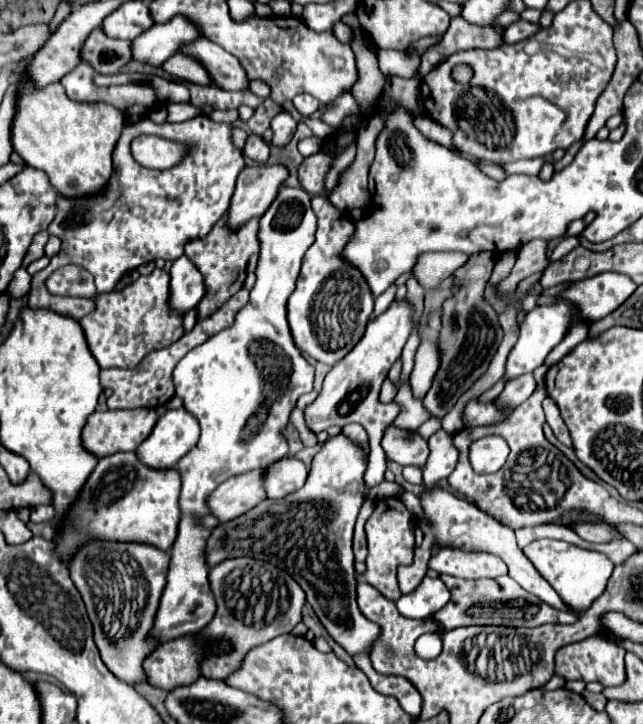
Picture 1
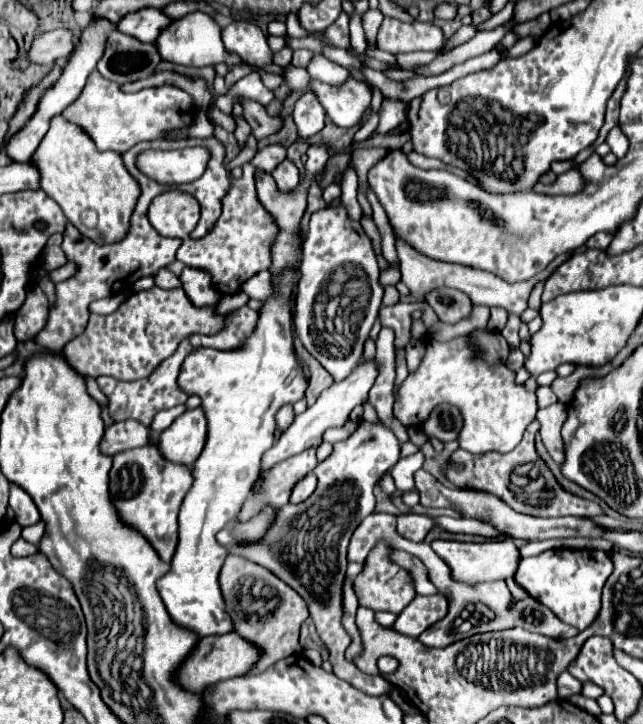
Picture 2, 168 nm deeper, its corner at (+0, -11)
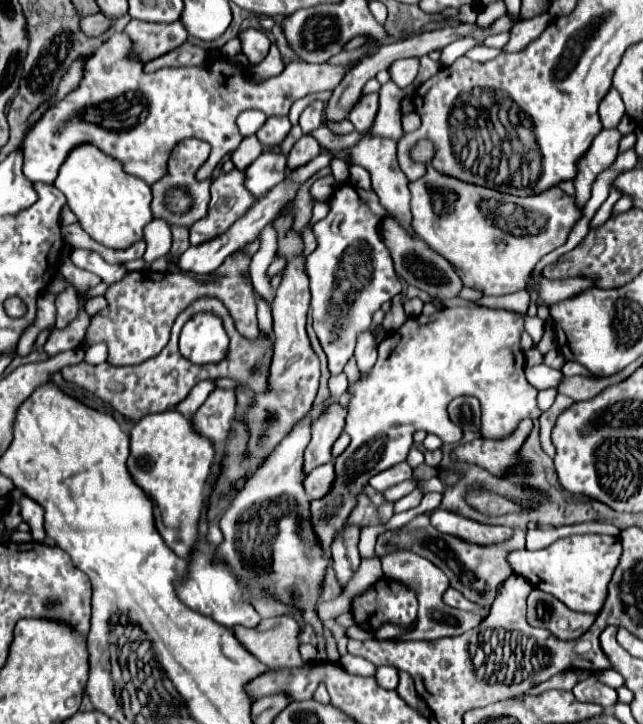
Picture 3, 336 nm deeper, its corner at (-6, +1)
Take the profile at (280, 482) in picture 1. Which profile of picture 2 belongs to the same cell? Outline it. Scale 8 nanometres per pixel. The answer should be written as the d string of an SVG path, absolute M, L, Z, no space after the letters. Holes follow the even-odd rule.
M309 474L309 476L301 478L301 480L293 486L293 492L291 492L289 502L291 502L291 504L299 504L299 502L307 500L307 498L313 494L315 486L317 486L317 478L315 478L315 474Z

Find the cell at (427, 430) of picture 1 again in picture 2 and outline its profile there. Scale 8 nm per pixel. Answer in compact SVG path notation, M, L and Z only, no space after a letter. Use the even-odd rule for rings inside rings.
M415 452L411 456L405 456L405 458L399 458L399 462L391 468L391 476L395 480L396 489L399 491L409 491L415 486L414 473L415 470L419 470L425 462L425 456L423 452Z

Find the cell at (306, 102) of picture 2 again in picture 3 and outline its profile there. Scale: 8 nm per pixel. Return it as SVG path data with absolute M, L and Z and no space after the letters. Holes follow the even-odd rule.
M315 100L313 104L309 104L303 110L303 114L299 116L299 126L303 128L303 134L309 134L311 130L321 126L321 122L323 122L323 110L325 110L325 104L321 100Z

